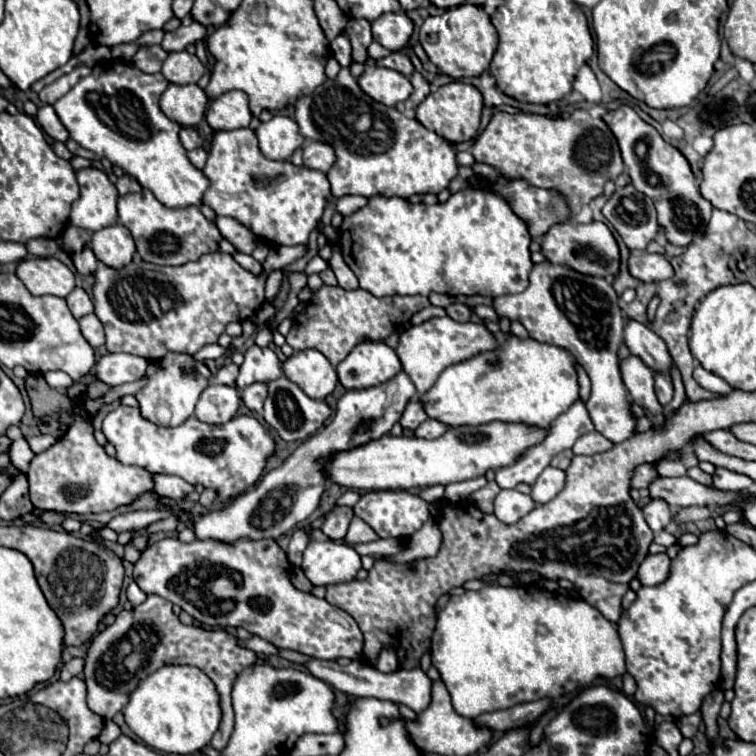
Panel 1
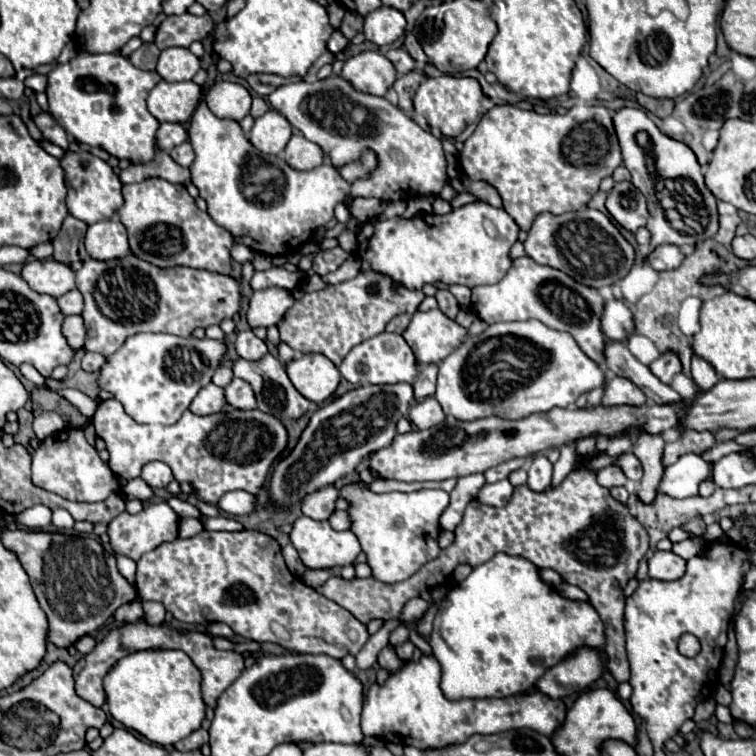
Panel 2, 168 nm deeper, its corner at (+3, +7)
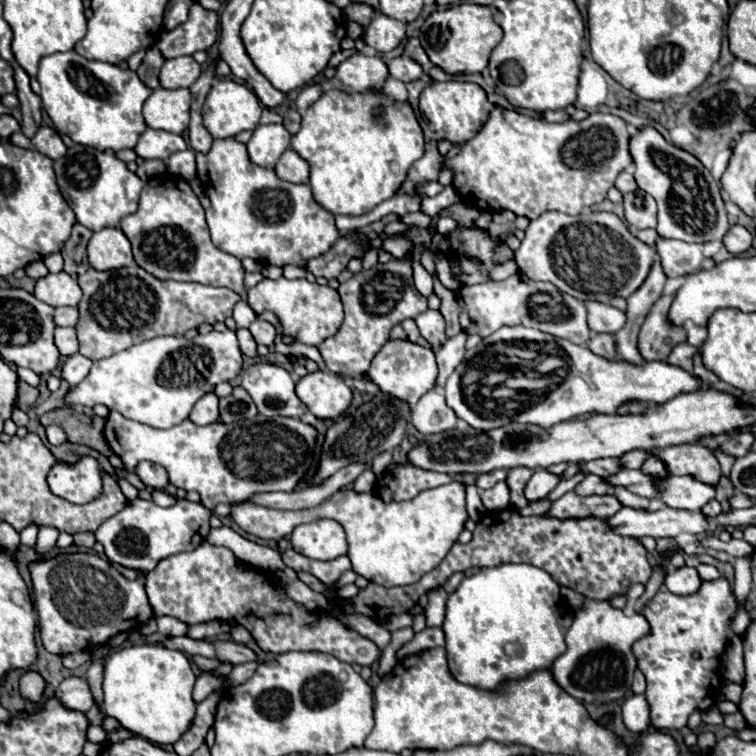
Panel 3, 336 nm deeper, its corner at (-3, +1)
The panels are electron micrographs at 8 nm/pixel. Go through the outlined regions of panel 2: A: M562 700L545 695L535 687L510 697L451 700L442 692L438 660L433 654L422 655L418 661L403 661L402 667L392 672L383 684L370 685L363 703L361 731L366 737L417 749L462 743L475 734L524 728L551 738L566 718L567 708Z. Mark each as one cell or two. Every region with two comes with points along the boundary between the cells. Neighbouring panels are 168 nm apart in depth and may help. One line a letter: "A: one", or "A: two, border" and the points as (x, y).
A: one

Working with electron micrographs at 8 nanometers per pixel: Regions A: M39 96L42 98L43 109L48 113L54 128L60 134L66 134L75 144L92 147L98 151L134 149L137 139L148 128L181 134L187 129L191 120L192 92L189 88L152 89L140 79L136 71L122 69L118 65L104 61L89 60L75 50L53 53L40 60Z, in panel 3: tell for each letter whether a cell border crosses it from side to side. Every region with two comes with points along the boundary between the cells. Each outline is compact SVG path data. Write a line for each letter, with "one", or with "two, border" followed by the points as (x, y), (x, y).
A: two, border (155, 90), (143, 102), (142, 106), (143, 119), (149, 127)

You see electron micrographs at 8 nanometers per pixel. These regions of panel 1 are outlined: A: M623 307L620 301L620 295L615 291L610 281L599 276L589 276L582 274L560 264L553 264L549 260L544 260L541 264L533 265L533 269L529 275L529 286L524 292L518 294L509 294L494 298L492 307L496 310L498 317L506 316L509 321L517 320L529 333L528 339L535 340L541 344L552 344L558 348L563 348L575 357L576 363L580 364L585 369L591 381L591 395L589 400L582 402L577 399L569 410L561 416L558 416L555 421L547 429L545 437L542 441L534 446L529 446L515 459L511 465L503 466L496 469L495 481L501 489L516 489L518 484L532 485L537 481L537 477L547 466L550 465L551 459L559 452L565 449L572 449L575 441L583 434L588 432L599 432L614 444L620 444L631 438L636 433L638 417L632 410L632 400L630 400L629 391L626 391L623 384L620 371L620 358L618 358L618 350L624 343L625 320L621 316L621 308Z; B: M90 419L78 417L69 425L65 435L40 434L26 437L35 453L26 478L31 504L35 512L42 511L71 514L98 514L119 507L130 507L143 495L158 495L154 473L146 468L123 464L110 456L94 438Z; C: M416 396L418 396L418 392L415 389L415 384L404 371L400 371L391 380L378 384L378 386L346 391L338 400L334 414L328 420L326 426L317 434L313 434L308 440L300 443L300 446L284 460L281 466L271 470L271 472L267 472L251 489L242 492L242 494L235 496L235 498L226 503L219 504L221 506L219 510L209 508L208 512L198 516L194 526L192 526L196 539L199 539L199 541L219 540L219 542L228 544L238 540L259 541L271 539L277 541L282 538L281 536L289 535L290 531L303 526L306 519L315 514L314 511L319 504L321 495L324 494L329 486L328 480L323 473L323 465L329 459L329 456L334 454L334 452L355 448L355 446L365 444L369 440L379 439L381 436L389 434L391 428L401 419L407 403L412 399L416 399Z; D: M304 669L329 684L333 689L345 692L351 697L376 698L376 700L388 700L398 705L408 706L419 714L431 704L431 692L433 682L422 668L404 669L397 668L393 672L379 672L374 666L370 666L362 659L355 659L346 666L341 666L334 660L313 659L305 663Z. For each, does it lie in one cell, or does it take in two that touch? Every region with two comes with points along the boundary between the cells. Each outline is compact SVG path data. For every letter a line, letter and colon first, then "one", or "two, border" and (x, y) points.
A: two, border (586, 402), (586, 411), (595, 430)
B: two, border (59, 435), (49, 447), (35, 454)
C: one
D: one

